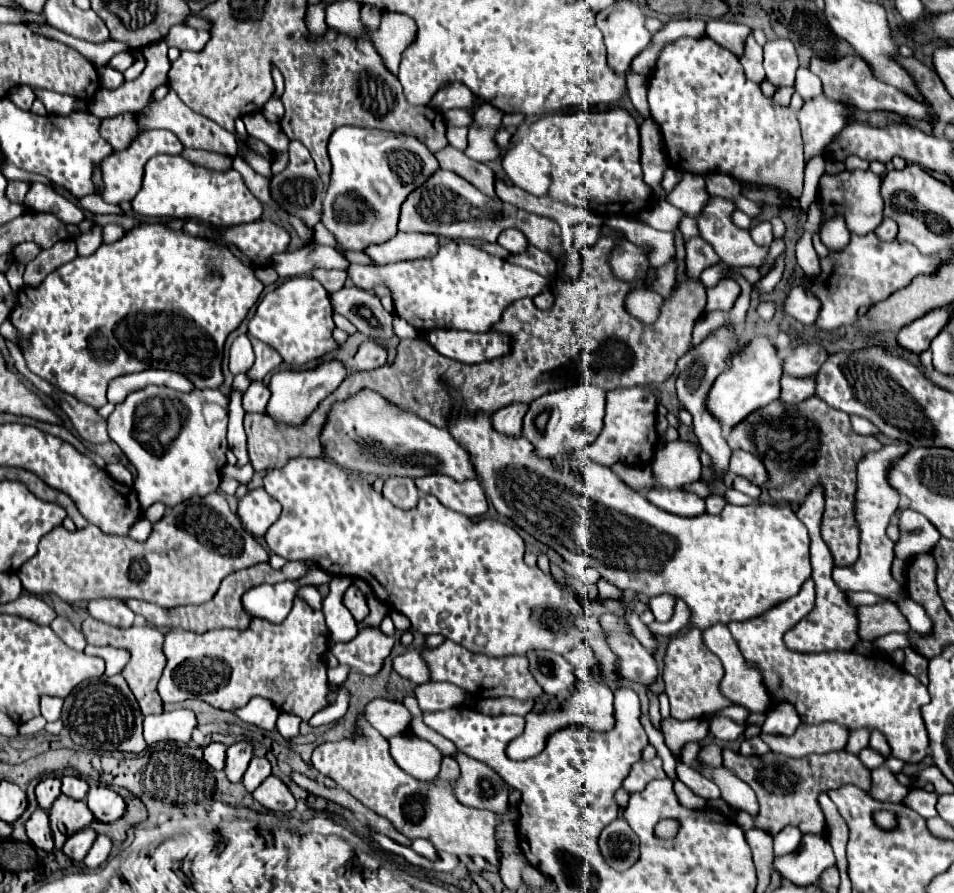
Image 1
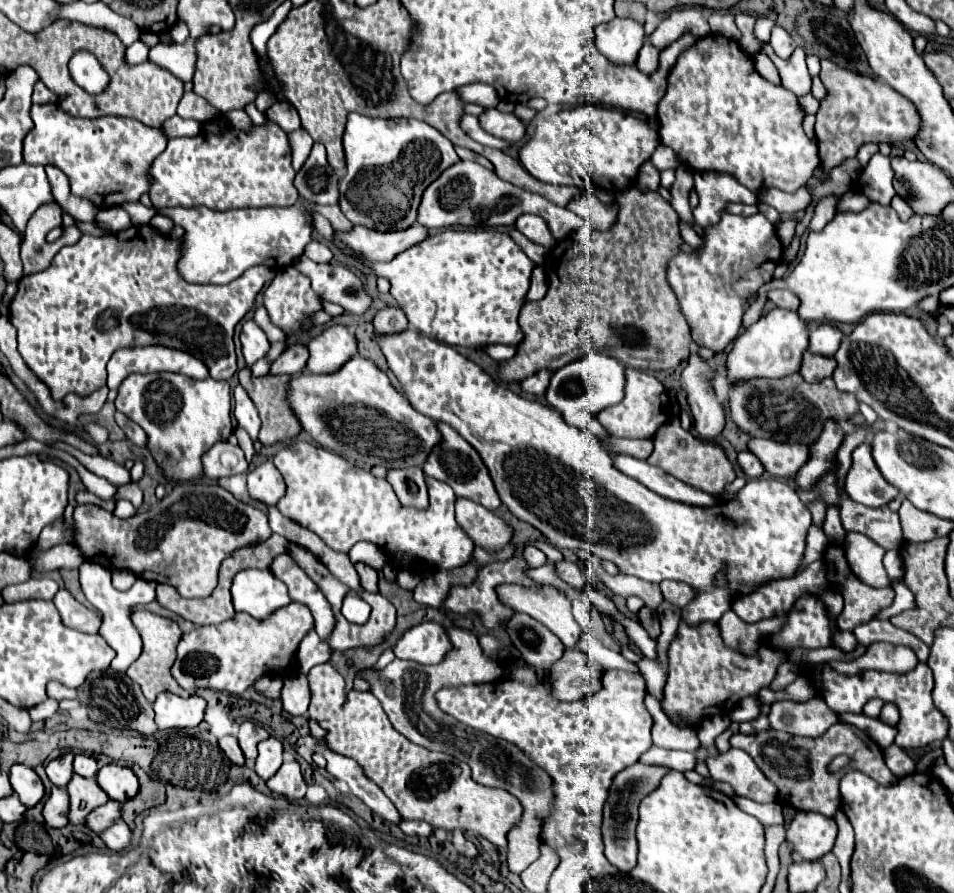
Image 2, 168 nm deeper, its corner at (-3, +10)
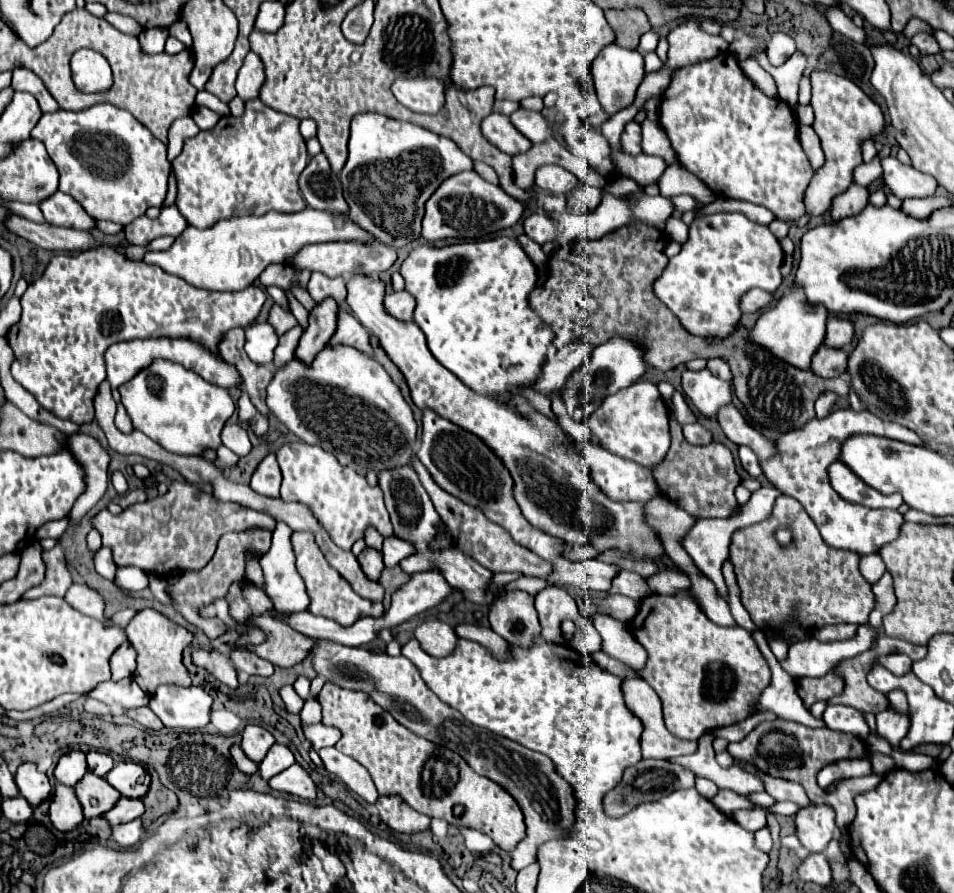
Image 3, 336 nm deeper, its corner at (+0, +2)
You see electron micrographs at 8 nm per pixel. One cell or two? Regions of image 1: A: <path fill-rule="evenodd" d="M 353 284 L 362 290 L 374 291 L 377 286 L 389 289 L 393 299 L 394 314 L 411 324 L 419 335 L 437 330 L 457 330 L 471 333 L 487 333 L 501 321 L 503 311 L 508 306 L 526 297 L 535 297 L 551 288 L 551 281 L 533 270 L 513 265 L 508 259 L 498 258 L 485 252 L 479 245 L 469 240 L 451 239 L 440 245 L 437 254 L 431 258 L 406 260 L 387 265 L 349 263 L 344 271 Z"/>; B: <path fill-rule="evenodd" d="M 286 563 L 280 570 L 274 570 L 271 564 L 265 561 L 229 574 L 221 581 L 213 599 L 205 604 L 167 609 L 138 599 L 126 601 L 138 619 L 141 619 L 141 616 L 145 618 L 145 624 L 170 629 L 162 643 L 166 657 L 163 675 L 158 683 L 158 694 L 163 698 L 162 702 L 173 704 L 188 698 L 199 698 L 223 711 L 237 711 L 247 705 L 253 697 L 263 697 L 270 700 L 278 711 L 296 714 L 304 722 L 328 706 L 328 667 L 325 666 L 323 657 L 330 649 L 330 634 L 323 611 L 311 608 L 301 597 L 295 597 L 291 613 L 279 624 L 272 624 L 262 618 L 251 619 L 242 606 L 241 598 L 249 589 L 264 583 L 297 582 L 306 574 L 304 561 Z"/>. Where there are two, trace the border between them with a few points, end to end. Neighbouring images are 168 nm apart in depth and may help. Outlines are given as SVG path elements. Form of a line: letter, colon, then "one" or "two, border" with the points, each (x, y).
A: one
B: two, border (252, 619), (245, 629), (220, 627), (204, 632), (181, 628), (170, 630)

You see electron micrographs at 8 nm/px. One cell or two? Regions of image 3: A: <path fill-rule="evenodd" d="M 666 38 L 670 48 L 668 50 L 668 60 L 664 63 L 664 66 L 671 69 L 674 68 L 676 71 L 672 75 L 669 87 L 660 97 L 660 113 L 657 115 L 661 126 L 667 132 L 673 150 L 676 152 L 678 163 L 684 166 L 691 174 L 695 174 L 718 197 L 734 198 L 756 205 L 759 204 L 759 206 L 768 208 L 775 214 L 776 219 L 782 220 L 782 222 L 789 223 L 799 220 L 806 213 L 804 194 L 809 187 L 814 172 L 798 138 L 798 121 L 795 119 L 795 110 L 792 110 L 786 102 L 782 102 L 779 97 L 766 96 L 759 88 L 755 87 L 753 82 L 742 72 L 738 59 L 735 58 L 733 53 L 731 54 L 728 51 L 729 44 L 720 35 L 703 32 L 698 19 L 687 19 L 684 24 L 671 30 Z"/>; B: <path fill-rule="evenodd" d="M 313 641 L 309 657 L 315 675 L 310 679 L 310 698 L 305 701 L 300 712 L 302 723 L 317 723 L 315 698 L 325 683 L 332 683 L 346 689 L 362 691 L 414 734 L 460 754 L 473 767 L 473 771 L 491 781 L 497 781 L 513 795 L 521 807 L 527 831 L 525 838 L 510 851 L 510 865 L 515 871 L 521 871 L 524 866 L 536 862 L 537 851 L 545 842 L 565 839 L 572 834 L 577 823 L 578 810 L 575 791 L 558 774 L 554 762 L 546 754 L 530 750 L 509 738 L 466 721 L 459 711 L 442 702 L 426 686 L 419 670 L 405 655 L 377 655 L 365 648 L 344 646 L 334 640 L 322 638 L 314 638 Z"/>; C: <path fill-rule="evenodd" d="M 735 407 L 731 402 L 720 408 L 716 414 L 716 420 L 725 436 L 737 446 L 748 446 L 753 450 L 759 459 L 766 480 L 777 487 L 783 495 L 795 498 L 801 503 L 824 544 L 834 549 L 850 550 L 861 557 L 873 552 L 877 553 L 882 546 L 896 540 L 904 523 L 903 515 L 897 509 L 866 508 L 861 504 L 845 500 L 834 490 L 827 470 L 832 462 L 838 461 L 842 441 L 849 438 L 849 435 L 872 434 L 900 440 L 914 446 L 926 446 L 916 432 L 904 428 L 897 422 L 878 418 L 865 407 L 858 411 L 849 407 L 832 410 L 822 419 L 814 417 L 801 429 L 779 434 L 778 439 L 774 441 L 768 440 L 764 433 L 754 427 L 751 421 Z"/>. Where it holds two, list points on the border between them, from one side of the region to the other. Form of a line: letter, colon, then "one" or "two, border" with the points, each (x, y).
A: two, border (727, 51), (719, 53), (715, 57), (680, 66), (676, 69)
B: one
C: two, border (776, 441), (777, 453), (760, 463)

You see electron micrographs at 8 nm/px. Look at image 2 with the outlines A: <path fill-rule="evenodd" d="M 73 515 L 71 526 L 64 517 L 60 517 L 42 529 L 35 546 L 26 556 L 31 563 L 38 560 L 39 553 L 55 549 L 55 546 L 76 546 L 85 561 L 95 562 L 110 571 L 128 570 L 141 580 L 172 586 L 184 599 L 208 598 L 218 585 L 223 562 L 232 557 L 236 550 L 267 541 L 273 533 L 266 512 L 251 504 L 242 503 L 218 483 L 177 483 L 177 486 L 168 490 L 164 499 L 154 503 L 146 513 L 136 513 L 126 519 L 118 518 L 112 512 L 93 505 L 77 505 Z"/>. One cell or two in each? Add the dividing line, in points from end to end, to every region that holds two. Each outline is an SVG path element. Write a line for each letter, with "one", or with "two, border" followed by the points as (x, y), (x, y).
A: one

